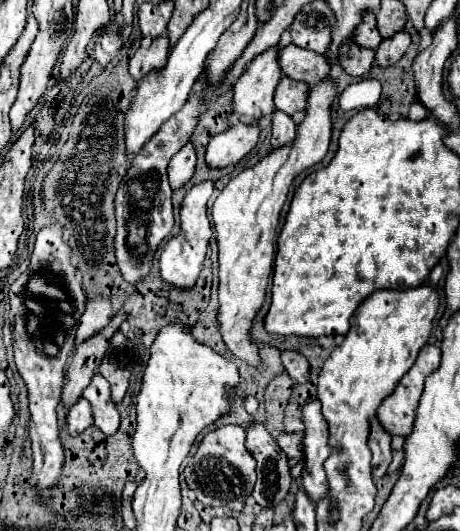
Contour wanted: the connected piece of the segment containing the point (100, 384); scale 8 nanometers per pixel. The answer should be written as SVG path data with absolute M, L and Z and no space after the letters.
M95 373L87 389L81 393L81 397L91 403L95 425L105 435L113 435L119 429L119 413L117 413L115 403L111 401L111 389L109 389L107 379Z

